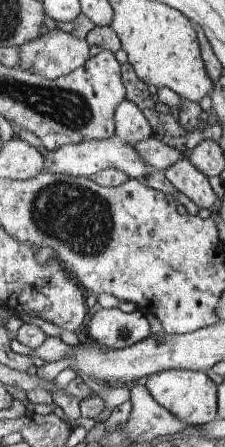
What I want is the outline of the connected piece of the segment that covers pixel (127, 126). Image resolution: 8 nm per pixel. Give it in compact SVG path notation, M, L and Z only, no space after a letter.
M128 98L118 110L116 122L118 136L122 142L135 146L143 141L152 139L156 134L150 120L137 103Z

